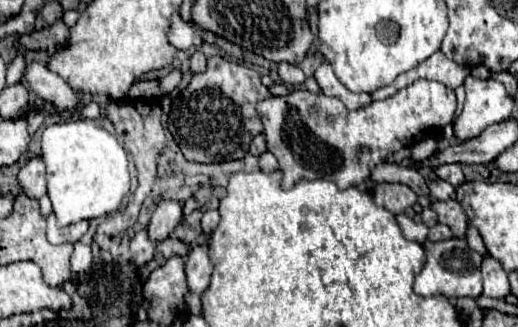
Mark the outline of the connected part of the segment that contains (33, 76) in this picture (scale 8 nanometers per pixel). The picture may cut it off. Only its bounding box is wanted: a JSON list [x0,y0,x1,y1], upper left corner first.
[25,63,79,111]

